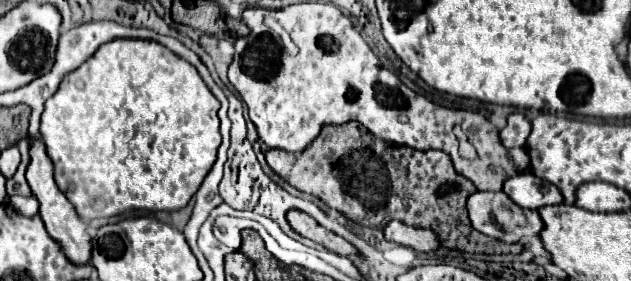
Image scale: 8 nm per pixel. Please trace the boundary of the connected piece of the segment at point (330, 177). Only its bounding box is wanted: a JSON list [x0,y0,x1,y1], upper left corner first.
[266,124,520,254]

